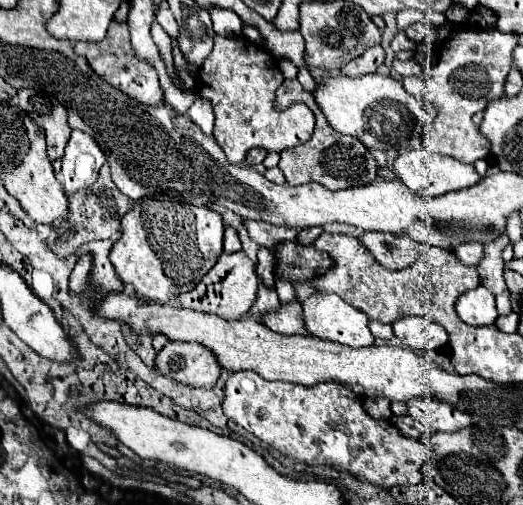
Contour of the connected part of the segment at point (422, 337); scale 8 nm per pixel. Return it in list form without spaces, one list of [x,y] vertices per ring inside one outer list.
[[[424,316],[400,318],[392,324],[392,328],[402,344],[412,350],[436,350],[448,342],[446,330]]]

